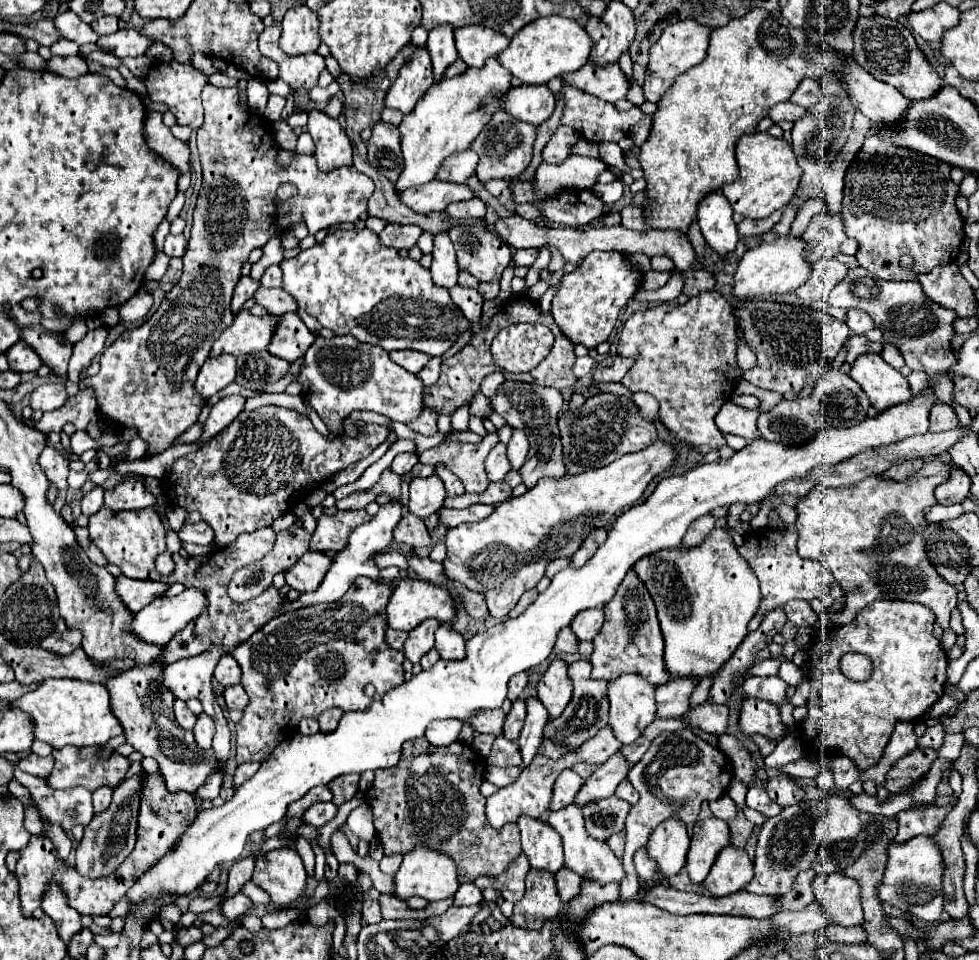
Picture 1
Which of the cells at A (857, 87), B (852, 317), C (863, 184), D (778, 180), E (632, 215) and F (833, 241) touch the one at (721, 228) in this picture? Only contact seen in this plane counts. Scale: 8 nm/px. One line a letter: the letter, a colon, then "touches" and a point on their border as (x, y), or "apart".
A: touches (703, 198)
B: apart
C: apart
D: touches (727, 200)
E: apart
F: apart

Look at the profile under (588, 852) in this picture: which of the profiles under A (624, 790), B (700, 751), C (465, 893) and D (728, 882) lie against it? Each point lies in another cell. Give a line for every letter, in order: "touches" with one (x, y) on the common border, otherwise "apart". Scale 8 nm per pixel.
A: apart
B: touches (623, 870)
C: apart
D: apart

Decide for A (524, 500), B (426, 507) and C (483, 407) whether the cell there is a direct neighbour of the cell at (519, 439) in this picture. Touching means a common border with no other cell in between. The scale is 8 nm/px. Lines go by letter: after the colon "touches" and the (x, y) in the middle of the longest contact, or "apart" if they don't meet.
A: apart
B: apart
C: apart

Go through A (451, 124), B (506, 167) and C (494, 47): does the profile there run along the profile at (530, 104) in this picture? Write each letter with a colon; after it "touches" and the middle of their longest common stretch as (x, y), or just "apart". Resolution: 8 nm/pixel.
A: touches (504, 96)
B: touches (517, 118)
C: apart

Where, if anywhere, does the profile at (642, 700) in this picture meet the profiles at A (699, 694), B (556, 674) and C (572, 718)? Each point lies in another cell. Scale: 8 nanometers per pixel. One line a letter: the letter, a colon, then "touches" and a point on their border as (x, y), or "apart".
A: apart
B: apart
C: touches (609, 703)

